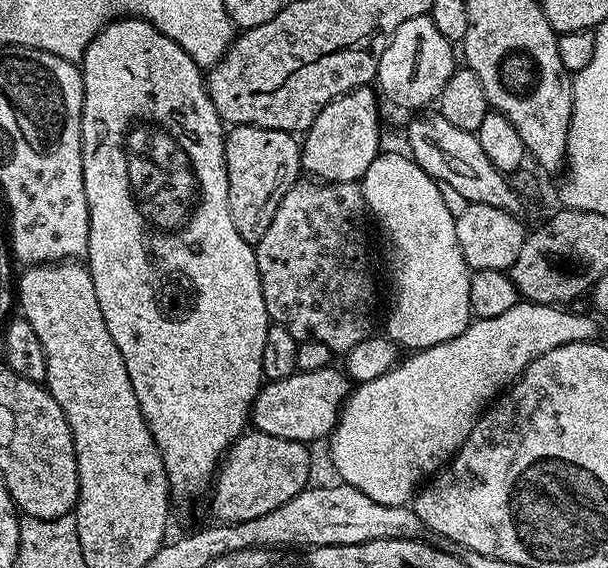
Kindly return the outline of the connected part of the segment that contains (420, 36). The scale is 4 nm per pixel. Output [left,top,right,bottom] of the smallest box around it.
[376,16,458,111]

